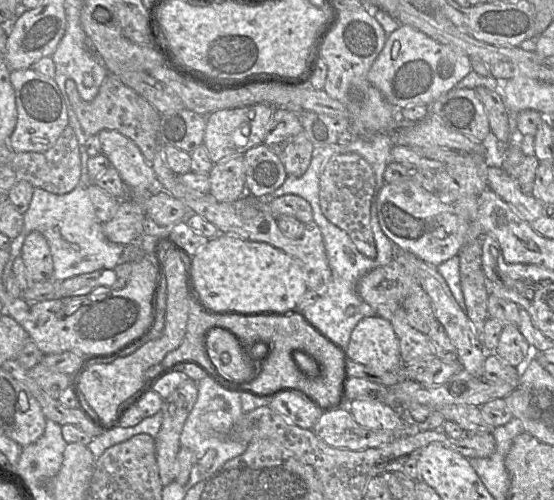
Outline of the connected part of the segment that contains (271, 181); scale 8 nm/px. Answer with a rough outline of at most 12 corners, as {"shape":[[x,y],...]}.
{"shape":[[261,144],[243,154],[245,185],[271,197],[288,174]]}

